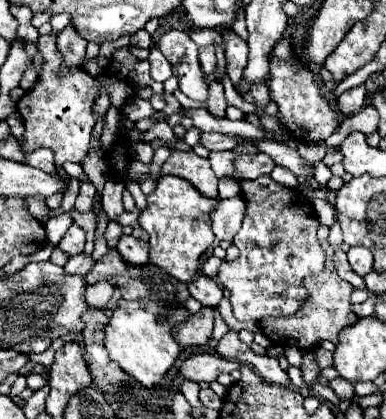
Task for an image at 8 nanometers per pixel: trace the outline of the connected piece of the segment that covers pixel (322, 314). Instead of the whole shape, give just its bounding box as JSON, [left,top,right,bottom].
[259,244,357,350]

